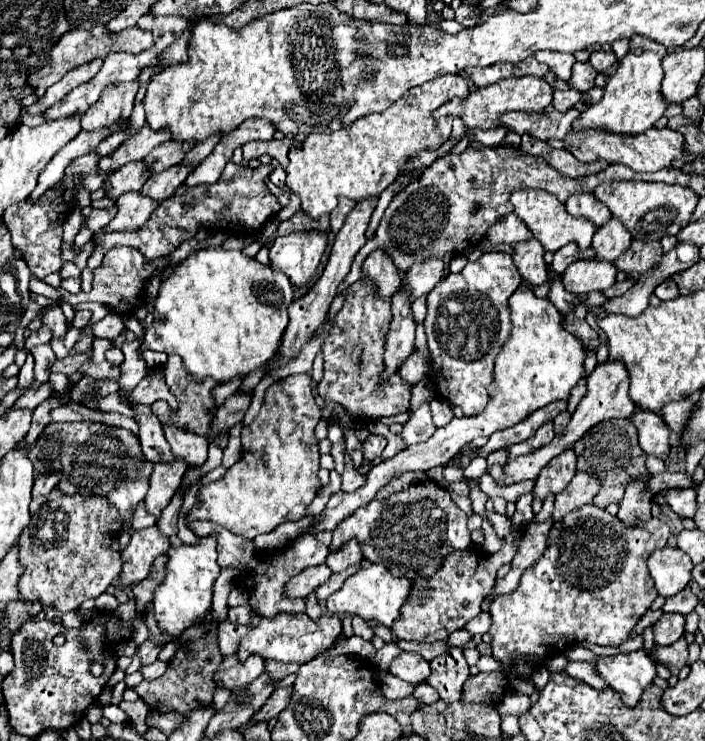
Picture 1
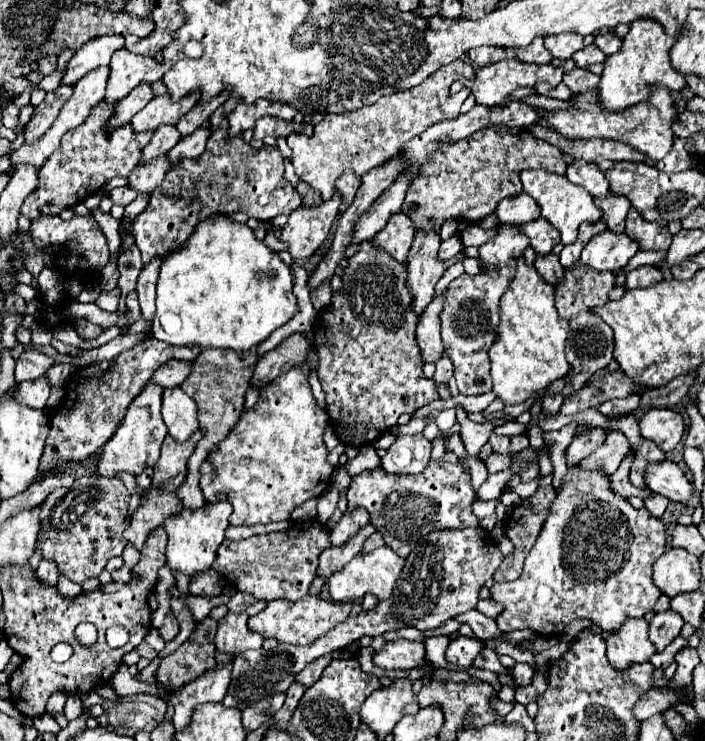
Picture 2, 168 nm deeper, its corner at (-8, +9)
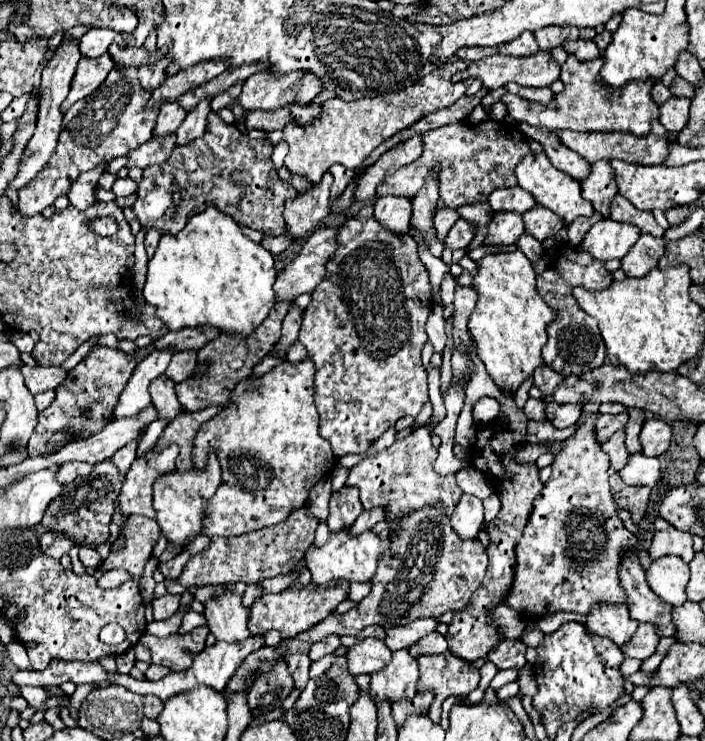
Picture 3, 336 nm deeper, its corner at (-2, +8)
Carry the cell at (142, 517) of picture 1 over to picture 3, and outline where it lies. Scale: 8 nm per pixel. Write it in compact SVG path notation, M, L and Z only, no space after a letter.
M70 462L62 465L56 474L56 479L63 485L71 483L74 479L90 475L93 465L86 462Z

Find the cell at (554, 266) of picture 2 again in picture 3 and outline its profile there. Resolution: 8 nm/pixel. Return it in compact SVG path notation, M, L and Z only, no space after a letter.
M522 235L520 243L516 243L516 245L518 245L518 249L520 249L532 263L538 263L540 257L542 257L542 253L544 253L542 245L540 245L538 241L534 241L530 235Z

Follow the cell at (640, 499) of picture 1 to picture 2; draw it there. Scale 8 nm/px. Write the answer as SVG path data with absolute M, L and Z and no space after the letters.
M642 440L640 444L636 444L634 448L634 462L632 462L632 470L630 470L630 482L636 488L646 488L644 484L644 470L648 464L660 462L664 458L664 452L648 440Z

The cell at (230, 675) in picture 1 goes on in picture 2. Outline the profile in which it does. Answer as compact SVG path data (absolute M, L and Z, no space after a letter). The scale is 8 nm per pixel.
M228 612L220 622L218 622L218 632L216 632L216 648L220 652L228 654L242 654L246 650L258 650L262 648L264 638L246 626L248 614L234 614Z

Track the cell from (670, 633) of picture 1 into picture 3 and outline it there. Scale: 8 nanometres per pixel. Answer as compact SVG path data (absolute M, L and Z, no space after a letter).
M640 623L636 635L632 637L632 643L628 643L628 647L622 647L626 657L634 657L634 659L648 659L656 647L658 647L658 633L656 633L656 625L654 623Z

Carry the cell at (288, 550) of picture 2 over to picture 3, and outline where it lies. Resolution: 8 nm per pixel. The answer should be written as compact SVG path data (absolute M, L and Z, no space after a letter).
M296 509L288 519L266 527L264 531L252 531L238 537L212 537L212 545L202 553L194 555L182 575L176 579L182 587L208 585L208 583L258 583L264 577L276 577L280 573L290 573L294 565L304 557L308 547L314 543L318 519L306 509Z

